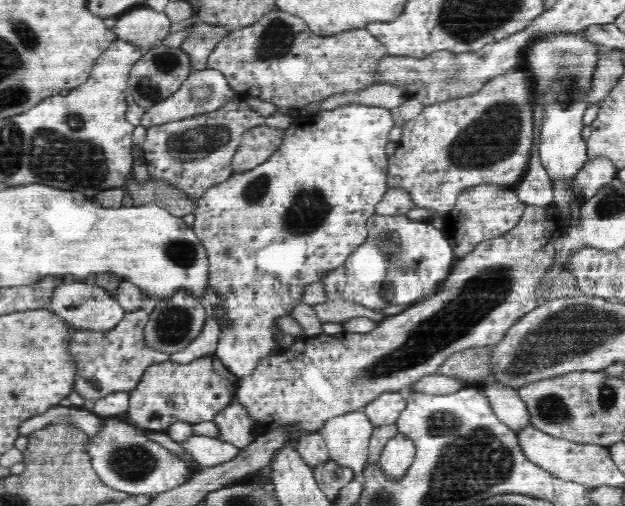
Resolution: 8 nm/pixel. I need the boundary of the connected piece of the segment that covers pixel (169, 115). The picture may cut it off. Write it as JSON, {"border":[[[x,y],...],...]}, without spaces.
{"border":[[[208,67],[193,69],[184,83],[170,97],[162,99],[160,103],[147,108],[146,113],[142,116],[141,125],[149,128],[171,121],[180,121],[200,114],[207,114],[239,98],[243,98],[243,96],[229,84],[227,77],[218,69]]]}

